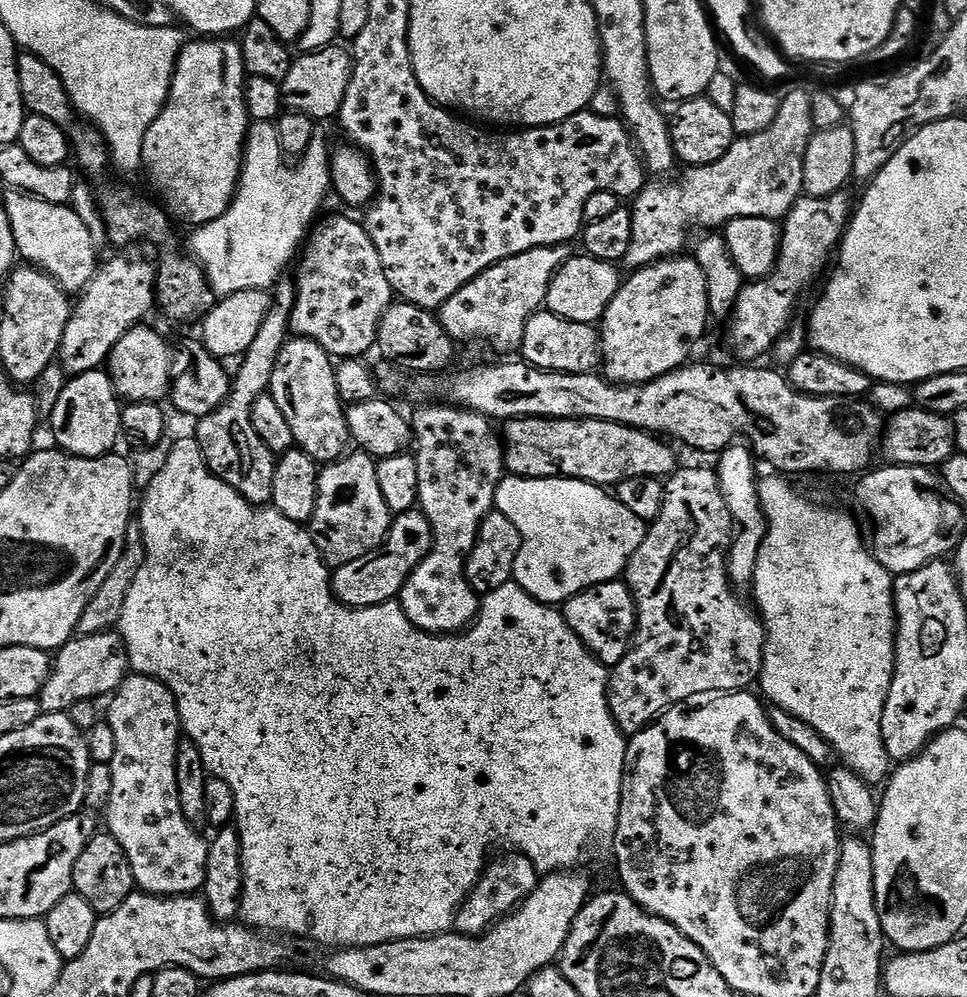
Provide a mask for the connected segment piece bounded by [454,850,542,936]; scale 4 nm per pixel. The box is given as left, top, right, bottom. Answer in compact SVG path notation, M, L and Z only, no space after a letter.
M511 850L500 855L504 856L498 857L497 860L495 857L485 867L479 882L473 886L472 892L456 911L454 928L462 936L479 936L480 933L487 932L497 920L507 916L509 912L516 911L541 882L541 873L536 871L534 862L528 856Z

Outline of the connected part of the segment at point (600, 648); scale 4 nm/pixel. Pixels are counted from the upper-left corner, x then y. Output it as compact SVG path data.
M617 578L587 588L576 596L571 596L562 605L564 621L578 634L578 638L591 652L600 658L605 666L614 666L622 662L622 658L632 647L638 627L636 623L636 599L633 598L627 583Z

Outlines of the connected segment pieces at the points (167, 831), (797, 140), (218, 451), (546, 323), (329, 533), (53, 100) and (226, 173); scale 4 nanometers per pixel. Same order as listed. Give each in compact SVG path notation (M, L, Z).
M132 674L116 689L110 703L112 705L109 706L108 712L106 708L106 723L114 730L114 738L118 738L118 746L114 750L114 758L111 762L112 773L114 774L114 790L110 790L110 802L106 809L106 815L108 815L107 831L116 839L118 846L122 846L122 850L126 850L126 858L130 858L130 870L134 870L134 882L139 891L149 892L152 896L191 896L199 893L203 889L204 879L206 878L206 858L208 857L209 841L200 837L201 833L188 821L186 814L182 814L182 802L178 802L176 755L182 739L182 729L174 694L165 684L158 682L154 678Z
M800 88L783 93L780 96L778 118L774 118L774 122L770 122L770 126L766 126L766 130L758 134L737 138L718 162L710 162L701 168L689 167L677 180L672 180L669 184L645 183L630 204L634 218L634 234L630 237L630 250L624 256L623 267L628 267L628 270L646 268L657 260L681 255L685 251L684 243L688 240L688 232L694 231L695 228L720 230L728 221L739 216L783 221L788 211L805 195L802 162L814 131L811 100L811 95Z
M281 279L271 293L272 305L258 329L250 350L246 350L239 361L240 369L232 376L232 393L214 410L214 414L199 417L200 424L194 429L198 446L204 455L208 468L226 486L238 490L242 498L251 504L268 506L272 502L274 490L274 470L277 457L268 449L266 442L258 438L252 421L252 407L258 398L272 387L272 371L278 362L278 354L290 339L290 314L294 311L296 285L291 279Z
M541 310L526 322L526 334L522 334L520 347L523 363L533 364L547 372L569 372L570 374L592 374L601 367L602 345L599 331L591 324L570 322L558 314Z
M352 450L320 468L318 502L314 506L310 528L321 556L329 565L354 562L354 558L370 554L370 550L388 537L394 514L386 506L386 498L382 498L376 466L377 461L368 453Z
M21 51L17 55L18 62L18 86L22 86L22 102L25 109L31 115L50 118L54 126L62 126L62 130L68 133L68 139L74 153L74 160L80 163L79 171L85 172L88 176L100 176L104 172L104 167L109 167L110 153L108 145L104 143L104 137L99 130L92 127L91 123L80 122L84 124L72 124L74 109L70 102L70 94L66 94L66 86L62 78L42 58L38 58L33 52Z
M196 38L193 41L180 49L168 102L146 130L140 158L143 171L148 171L153 186L160 191L159 199L169 217L191 226L203 226L214 222L214 218L222 218L232 205L244 165L244 139L248 137L250 121L244 97L246 73L239 39Z

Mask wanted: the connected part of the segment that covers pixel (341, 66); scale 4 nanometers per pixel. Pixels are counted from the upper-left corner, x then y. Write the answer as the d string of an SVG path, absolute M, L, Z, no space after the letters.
M329 46L316 52L297 55L290 66L290 74L282 81L284 107L289 112L301 112L315 122L339 117L342 98L346 98L346 86L352 77L352 53L347 47Z

